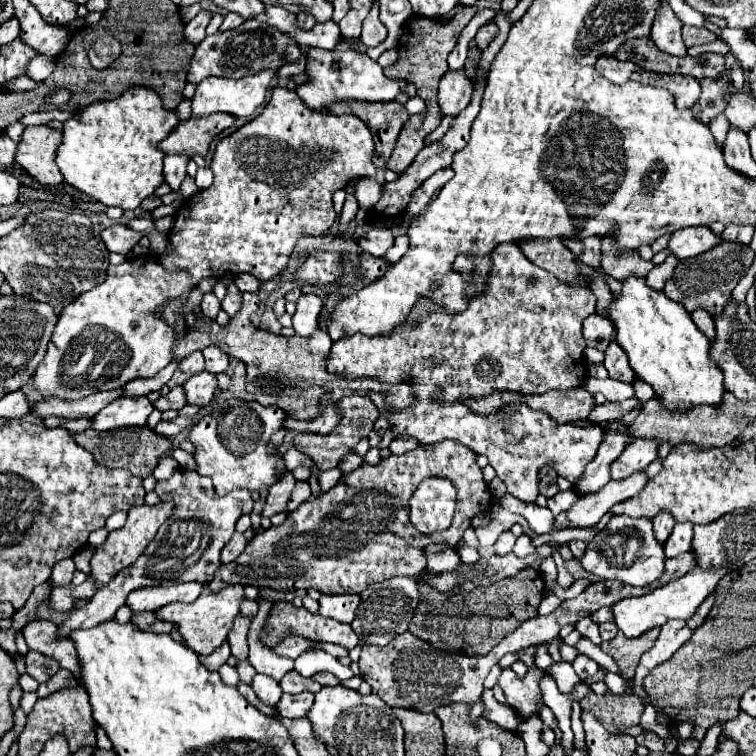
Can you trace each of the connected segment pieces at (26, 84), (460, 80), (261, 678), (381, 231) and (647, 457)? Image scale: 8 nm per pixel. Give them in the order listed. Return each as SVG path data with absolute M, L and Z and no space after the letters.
M19 75L19 77L15 77L15 79L11 79L11 81L7 81L5 85L3 85L3 89L7 89L7 91L25 91L25 89L35 89L39 83L35 83L33 79L29 79L27 75Z
M447 71L441 79L437 93L441 115L443 117L459 115L471 101L471 89L473 85L463 71Z
M255 675L251 681L251 687L255 691L255 695L269 707L275 707L279 703L281 697L281 687L275 679L271 679L269 675Z
M371 227L357 239L357 243L363 253L381 257L393 247L393 233L387 227Z
M635 439L625 451L611 463L611 479L627 479L635 471L643 471L651 461L657 459L657 443L653 439Z

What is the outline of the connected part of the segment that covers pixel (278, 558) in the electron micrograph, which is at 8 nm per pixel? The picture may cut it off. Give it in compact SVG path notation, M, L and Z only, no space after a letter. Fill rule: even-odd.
M439 441L439 443L433 443L433 445L417 447L417 449L409 451L409 453L405 453L405 455L391 455L389 459L383 459L379 465L373 465L373 467L371 467L371 465L361 465L361 467L355 469L353 473L343 475L343 477L339 479L339 483L337 483L331 491L321 493L321 497L317 497L317 499L315 499L315 497L307 499L303 505L299 505L299 509L295 509L293 513L289 513L287 519L285 519L285 523L281 523L279 527L271 527L271 529L259 533L255 539L251 539L251 541L247 543L245 551L243 551L235 561L231 561L231 563L219 567L219 571L215 573L215 579L209 583L209 589L211 589L211 591L219 591L219 589L223 589L223 587L227 587L227 585L237 585L237 583L241 583L241 585L253 585L253 587L271 587L271 589L277 589L277 591L317 589L317 591L321 591L323 595L343 595L343 593L357 593L357 595L359 595L359 593L363 593L371 583L385 581L385 579L391 579L391 577L397 577L397 575L417 575L417 573L421 573L421 571L425 569L425 563L427 563L425 557L423 557L423 547L429 545L429 543L437 543L437 545L445 545L445 547L455 547L455 545L459 543L461 535L463 535L463 531L471 525L471 519L477 517L477 515L487 513L489 507L491 507L491 501L493 501L493 495L491 495L491 491L489 491L489 485L483 481L483 471L481 471L481 467L477 465L477 455L475 455L467 445L463 445L463 443L459 443L459 441ZM429 477L449 479L449 481L455 485L455 489L457 489L457 511L453 519L453 525L451 525L449 529L445 529L443 533L421 535L421 533L417 533L415 527L411 527L411 523L409 523L409 497L411 497L411 493L415 491L415 487L417 487L423 479L429 479Z

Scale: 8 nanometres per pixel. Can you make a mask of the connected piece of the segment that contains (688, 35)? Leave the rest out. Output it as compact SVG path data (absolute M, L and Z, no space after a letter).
M683 25L683 41L687 47L691 45L703 45L715 41L717 35L705 27L693 27L693 25Z

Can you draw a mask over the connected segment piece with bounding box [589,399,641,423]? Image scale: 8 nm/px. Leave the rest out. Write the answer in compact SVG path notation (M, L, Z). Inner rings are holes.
M627 399L627 401L619 401L619 403L605 403L605 405L597 405L591 411L591 421L599 423L599 421L615 421L621 419L623 415L627 415L629 411L633 411L635 407L641 407L641 403L637 399Z

